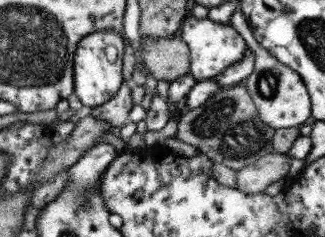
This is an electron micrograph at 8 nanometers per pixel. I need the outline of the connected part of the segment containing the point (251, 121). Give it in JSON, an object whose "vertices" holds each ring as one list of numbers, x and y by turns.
{"vertices":[[243,85,222,87,200,107,183,115,178,122,179,141,195,146,199,152,215,163,221,163,236,173,261,157,271,154,271,141,275,130,261,122,256,106]]}

